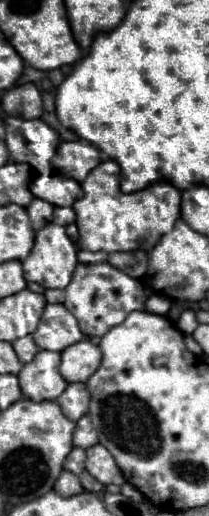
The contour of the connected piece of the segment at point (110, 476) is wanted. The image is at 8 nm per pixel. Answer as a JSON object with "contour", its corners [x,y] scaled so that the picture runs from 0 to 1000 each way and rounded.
{"contour":[[[450,862],[411,874],[411,913],[469,928],[488,940],[526,940],[526,936],[555,936],[555,940],[584,940],[603,928],[593,921],[574,917],[545,886],[517,878],[517,870],[498,870],[488,862]]]}

